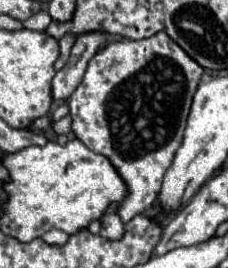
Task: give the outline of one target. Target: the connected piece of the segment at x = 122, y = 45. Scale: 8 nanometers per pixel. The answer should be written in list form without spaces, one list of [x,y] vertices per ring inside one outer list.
[[[164,31],[146,37],[146,39],[116,39],[104,45],[96,55],[88,61],[88,69],[84,73],[82,83],[68,99],[72,131],[76,137],[94,153],[100,153],[110,159],[116,167],[118,175],[124,179],[128,195],[120,205],[120,217],[124,223],[138,213],[144,213],[158,197],[164,173],[172,165],[174,153],[182,143],[182,133],[186,129],[186,117],[190,111],[192,95],[204,75],[204,67],[200,67],[180,45],[176,45]]]

